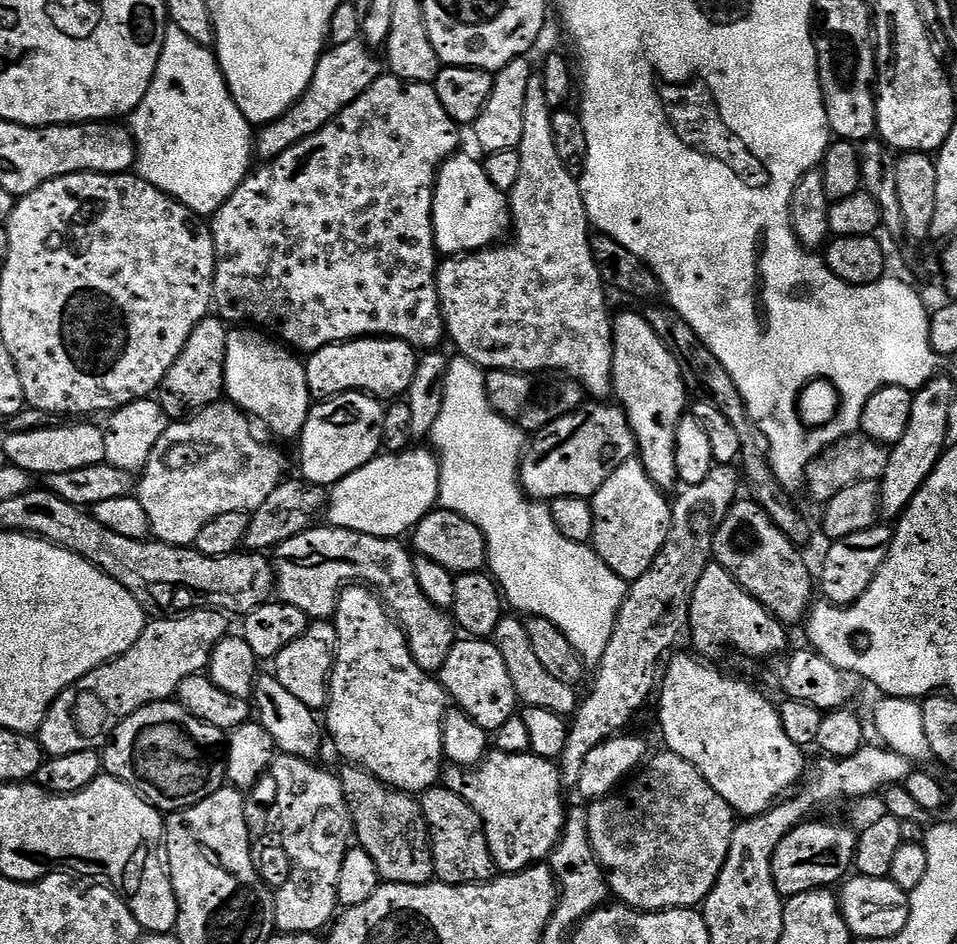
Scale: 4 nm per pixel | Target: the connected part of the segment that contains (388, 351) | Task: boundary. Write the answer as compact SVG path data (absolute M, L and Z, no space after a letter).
M361 338L343 344L328 344L307 357L304 369L313 401L319 402L344 392L367 392L369 396L400 398L414 382L417 349L395 338Z

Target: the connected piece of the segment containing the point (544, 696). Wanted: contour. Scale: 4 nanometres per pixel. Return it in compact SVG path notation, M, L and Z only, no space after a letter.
M508 614L500 619L494 633L494 643L498 654L502 654L502 662L506 662L506 670L514 682L516 698L521 705L554 710L554 714L565 718L575 713L578 707L577 689L566 682L558 682L558 678L551 676L542 667L542 662L535 654L534 645L530 642L530 634L526 634L524 620L519 615Z

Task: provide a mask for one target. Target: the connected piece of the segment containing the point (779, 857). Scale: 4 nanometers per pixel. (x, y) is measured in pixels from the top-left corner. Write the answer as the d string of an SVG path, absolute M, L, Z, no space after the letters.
M805 822L798 825L790 834L786 834L786 838L782 838L782 842L778 842L774 850L772 877L781 897L831 889L839 885L853 867L857 833L851 832L848 828L839 828L836 824L812 823Z

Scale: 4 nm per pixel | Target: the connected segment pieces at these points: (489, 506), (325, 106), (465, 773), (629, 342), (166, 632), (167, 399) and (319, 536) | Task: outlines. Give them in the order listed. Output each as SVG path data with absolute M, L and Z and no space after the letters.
M457 355L449 359L442 414L438 414L438 422L434 422L430 433L440 462L439 507L462 514L462 518L474 522L474 526L482 530L488 547L487 571L496 581L503 599L511 607L513 604L517 613L541 616L554 622L554 626L570 638L570 646L574 646L585 665L599 665L626 595L626 581L614 574L614 570L610 570L610 566L606 566L606 562L602 562L589 545L562 538L562 534L558 534L558 526L554 526L548 504L524 493L520 485L520 461L526 447L525 433L511 427L508 420L490 406L484 374L485 369L465 356Z
M360 38L329 47L324 51L314 70L314 78L300 101L289 112L278 117L273 124L265 124L259 129L254 140L255 155L264 162L273 160L275 156L281 156L287 148L322 130L322 126L326 126L335 116L342 114L342 110L346 110L350 102L354 102L363 94L379 76L385 75L385 65L381 57L379 60L376 55L377 53Z
M489 751L475 768L457 768L448 766L442 772L443 787L454 790L458 798L462 798L482 818L482 826L486 834L486 842L490 846L492 861L501 873L521 872L547 861L556 844L564 834L564 795L566 789L559 767L553 761L534 756L528 752L522 754L506 754L505 752Z
M624 312L612 321L612 391L619 407L623 408L628 416L632 433L636 436L638 459L642 462L646 474L650 474L652 481L662 490L677 487L678 462L674 462L676 431L678 422L686 415L686 409L689 407L690 393L684 386L678 362L674 362L674 354L666 350L662 338L658 338L658 334L650 326L647 315Z
M193 610L183 614L172 614L167 618L152 618L145 623L142 634L138 638L138 642L134 642L134 646L130 646L130 650L126 650L126 654L122 654L113 660L107 660L102 666L95 668L90 674L86 674L78 682L74 682L66 690L62 690L62 694L58 694L58 698L50 706L50 710L46 714L46 718L42 722L38 733L38 739L41 748L44 750L45 757L51 758L54 756L61 756L62 754L78 754L78 750L90 750L91 752L103 749L104 745L108 743L108 738L111 736L113 730L121 724L130 714L134 714L138 710L142 710L148 704L159 704L161 702L168 702L173 699L178 690L178 686L182 686L182 682L186 682L186 678L191 676L199 676L207 669L214 646L218 646L218 642L223 636L229 635L230 628L228 628L229 617L219 610Z
M209 314L194 326L190 338L186 338L186 346L182 346L182 354L166 370L154 399L162 406L169 421L183 420L202 408L217 403L225 395L224 375L226 374L226 338L230 328L219 315Z
M313 526L302 534L282 542L274 550L274 567L276 570L276 592L283 603L298 606L310 618L328 620L335 617L336 603L340 601L340 594L349 586L367 586L375 590L384 601L389 613L394 617L404 637L408 640L408 649L418 662L423 672L439 674L442 666L446 666L446 658L450 658L450 650L458 639L458 629L455 619L445 609L434 606L426 594L422 594L422 586L418 586L418 578L414 574L416 561L413 553L400 545L401 541L386 536L371 536L345 528L331 526Z

